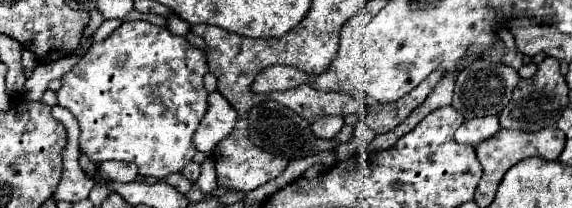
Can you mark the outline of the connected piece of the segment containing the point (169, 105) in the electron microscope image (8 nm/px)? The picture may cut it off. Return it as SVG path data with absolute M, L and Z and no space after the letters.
M124 21L106 41L102 43L94 43L88 53L84 57L80 57L80 61L72 67L72 71L68 71L64 77L62 77L62 87L58 89L58 105L70 109L70 113L78 119L80 123L80 149L94 161L94 163L100 163L100 161L108 161L108 159L114 159L114 161L126 161L126 163L134 163L140 171L140 175L146 175L146 177L154 177L154 179L162 179L170 173L178 173L182 171L182 167L194 157L196 153L196 147L192 143L192 135L200 123L200 119L204 117L204 111L206 111L206 99L208 99L208 91L202 83L202 77L206 75L208 71L208 63L206 63L206 57L204 53L194 47L192 43L188 43L184 37L178 37L178 35L172 35L168 29L162 29L162 27L156 27L148 21Z

